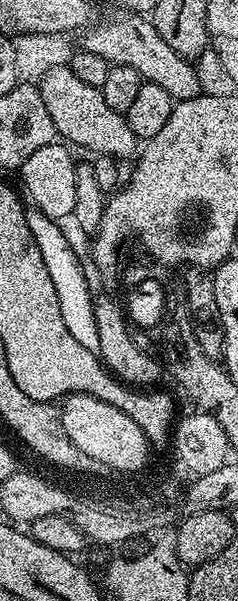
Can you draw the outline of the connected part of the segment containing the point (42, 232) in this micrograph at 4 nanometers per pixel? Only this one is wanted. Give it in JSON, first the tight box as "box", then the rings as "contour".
{"box":[26,206,99,355],"contour":[[[33,206],[27,207],[26,212],[26,224],[29,225],[30,232],[33,233],[38,252],[41,253],[45,267],[49,271],[50,280],[53,281],[62,320],[65,321],[70,336],[73,336],[82,348],[87,348],[90,352],[99,355],[98,326],[94,321],[93,312],[94,294],[90,292],[88,278],[77,252],[55,219],[46,216],[44,212]]]}

